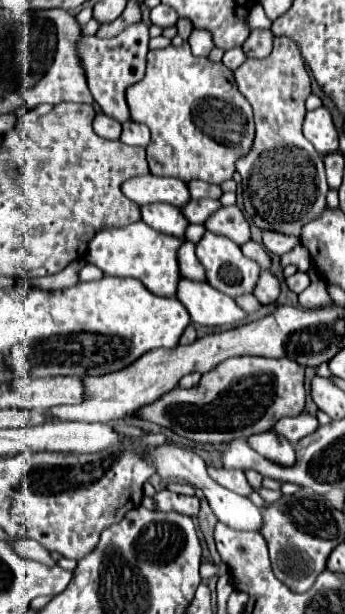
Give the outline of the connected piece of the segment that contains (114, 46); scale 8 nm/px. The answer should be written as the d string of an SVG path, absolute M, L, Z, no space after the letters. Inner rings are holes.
M143 20L137 24L131 24L115 38L99 38L99 36L87 36L81 34L77 42L77 56L79 64L85 72L89 90L95 98L95 102L101 106L101 110L119 120L125 122L129 118L129 106L125 104L125 88L141 82L145 78L145 64L147 64L147 52L149 52L149 24Z

